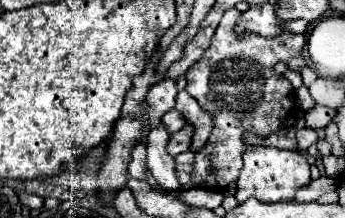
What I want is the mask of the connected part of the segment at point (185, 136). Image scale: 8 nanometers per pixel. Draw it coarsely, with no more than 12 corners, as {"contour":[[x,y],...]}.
{"contour":[[187,123],[169,139],[169,153],[175,157],[191,149],[195,127]]}

